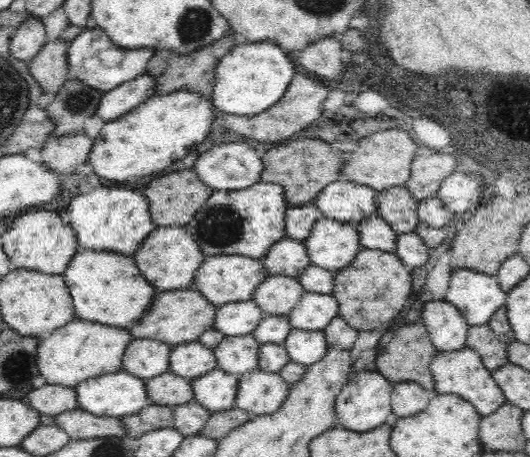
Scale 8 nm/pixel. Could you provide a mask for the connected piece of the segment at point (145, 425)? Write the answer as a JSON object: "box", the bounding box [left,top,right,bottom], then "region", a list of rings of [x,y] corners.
{"box":[120,403,174,439],"region":[[[151,403],[136,414],[129,414],[120,419],[127,438],[136,439],[151,430],[174,427],[172,407]]]}

